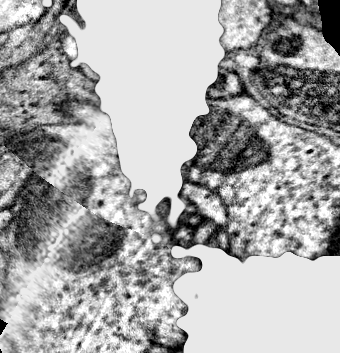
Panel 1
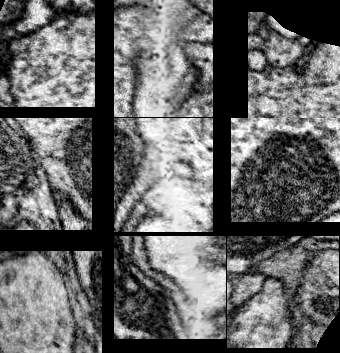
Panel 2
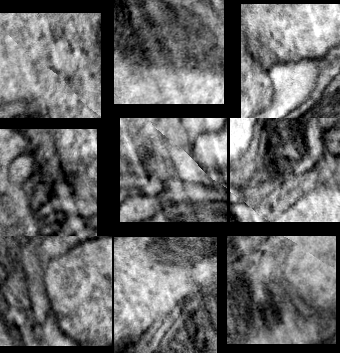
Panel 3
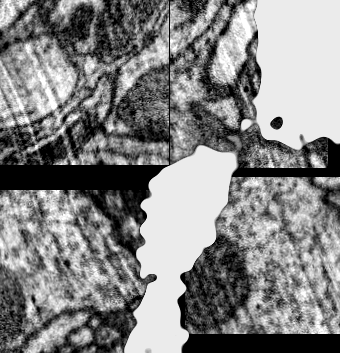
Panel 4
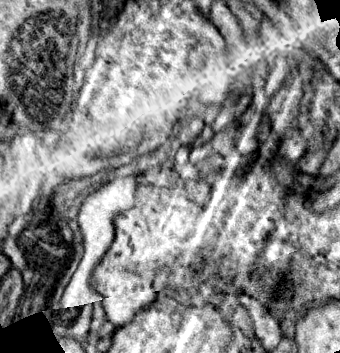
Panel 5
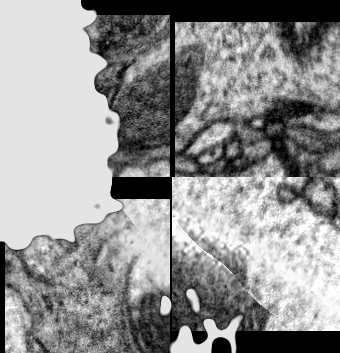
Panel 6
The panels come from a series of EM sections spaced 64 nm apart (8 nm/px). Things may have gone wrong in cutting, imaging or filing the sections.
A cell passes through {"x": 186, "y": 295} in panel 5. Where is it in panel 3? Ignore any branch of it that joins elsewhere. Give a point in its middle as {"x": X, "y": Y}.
{"x": 261, "y": 51}

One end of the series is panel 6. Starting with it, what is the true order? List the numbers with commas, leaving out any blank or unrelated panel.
6, 1, 4, 2, 3, 5

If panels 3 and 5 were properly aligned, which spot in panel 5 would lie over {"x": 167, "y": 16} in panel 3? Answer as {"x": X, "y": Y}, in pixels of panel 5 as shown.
{"x": 240, "y": 282}

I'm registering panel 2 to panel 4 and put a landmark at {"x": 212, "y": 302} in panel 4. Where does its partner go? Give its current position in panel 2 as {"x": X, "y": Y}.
{"x": 316, "y": 173}

